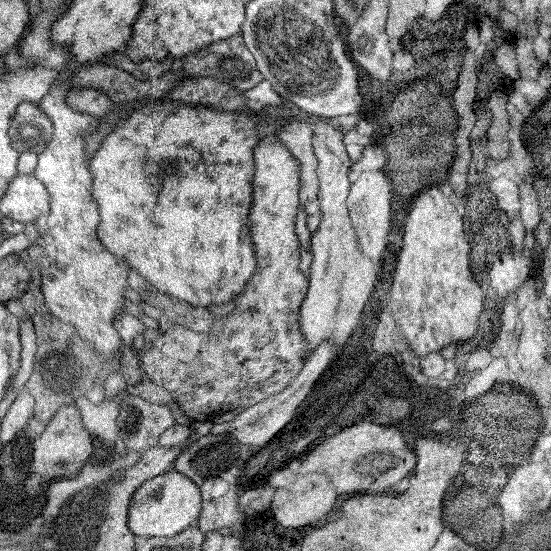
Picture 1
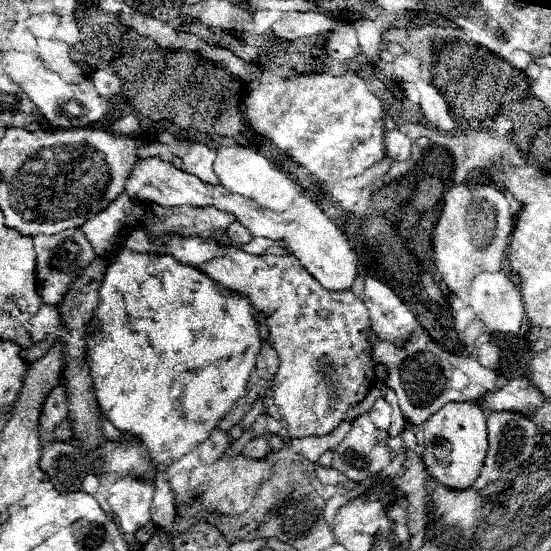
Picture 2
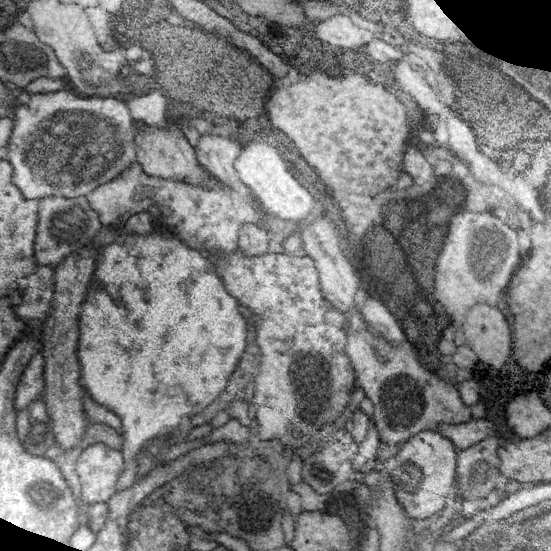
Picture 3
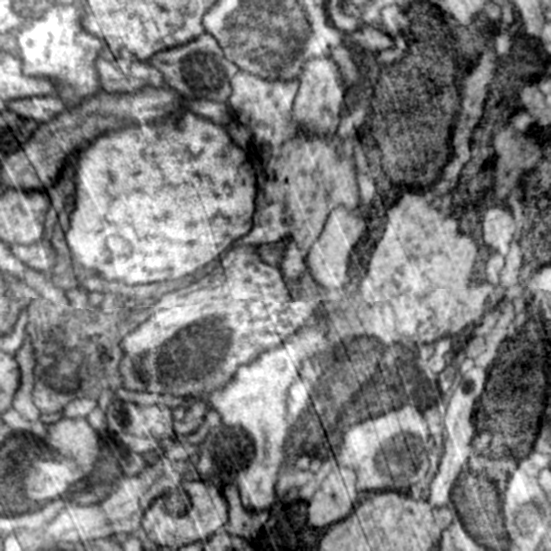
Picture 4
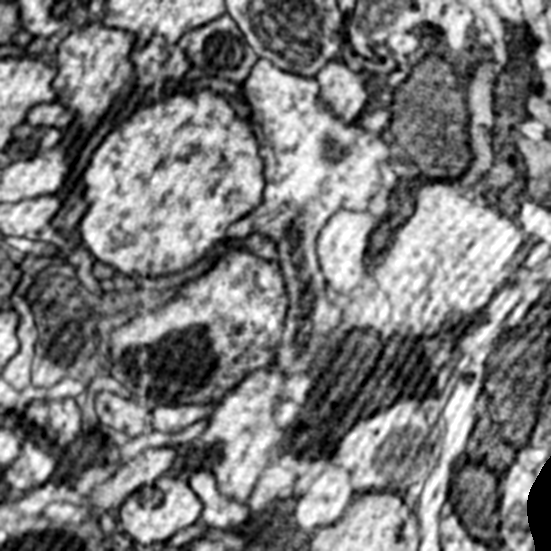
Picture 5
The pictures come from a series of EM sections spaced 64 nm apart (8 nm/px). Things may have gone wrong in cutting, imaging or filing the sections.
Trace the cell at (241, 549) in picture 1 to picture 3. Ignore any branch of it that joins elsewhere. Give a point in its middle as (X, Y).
(463, 435)

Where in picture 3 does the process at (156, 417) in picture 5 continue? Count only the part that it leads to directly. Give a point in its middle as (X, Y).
(359, 425)

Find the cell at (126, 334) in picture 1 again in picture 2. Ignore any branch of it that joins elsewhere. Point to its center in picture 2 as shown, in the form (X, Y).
(257, 448)

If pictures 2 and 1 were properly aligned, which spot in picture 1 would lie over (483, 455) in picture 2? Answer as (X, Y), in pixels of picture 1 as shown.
(159, 534)

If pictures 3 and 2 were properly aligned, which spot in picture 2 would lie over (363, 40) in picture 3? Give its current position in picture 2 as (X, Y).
(323, 29)

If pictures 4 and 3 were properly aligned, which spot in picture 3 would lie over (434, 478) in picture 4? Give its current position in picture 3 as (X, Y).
(525, 221)

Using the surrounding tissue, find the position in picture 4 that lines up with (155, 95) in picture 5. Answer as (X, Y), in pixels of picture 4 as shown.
(136, 111)

